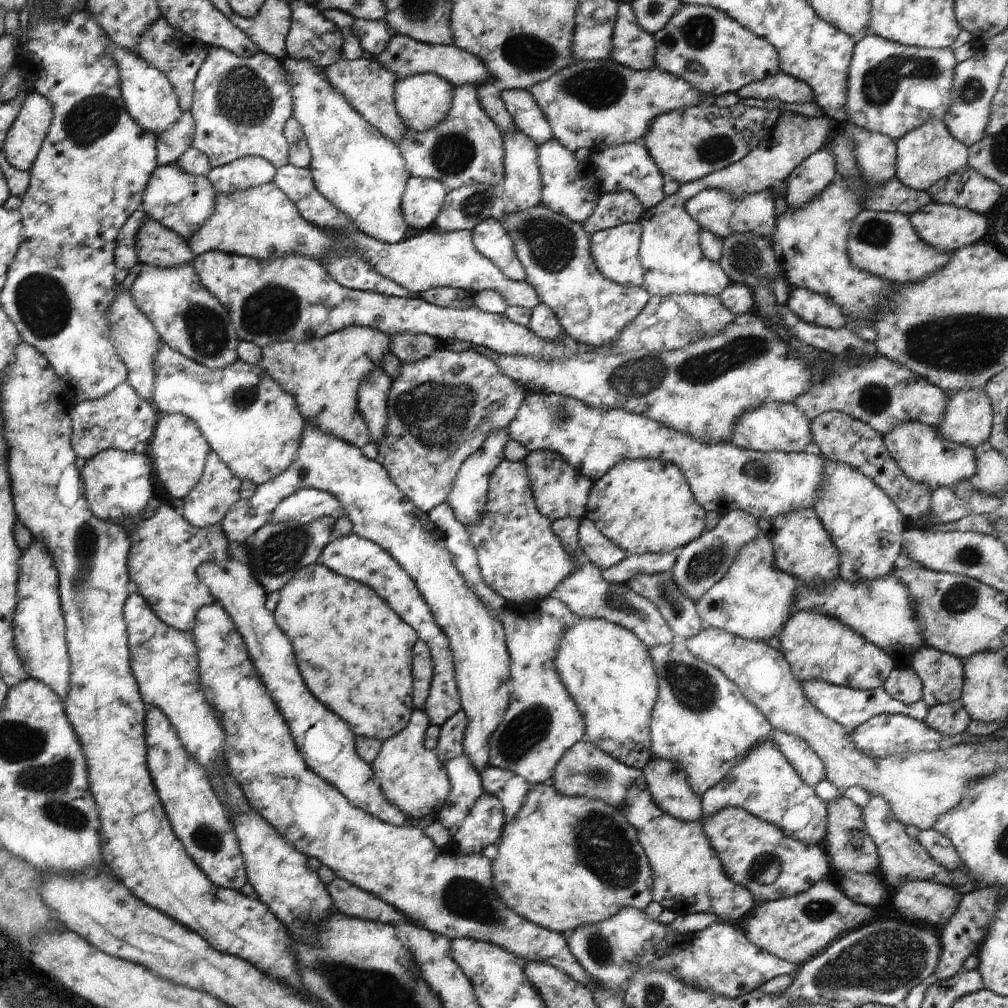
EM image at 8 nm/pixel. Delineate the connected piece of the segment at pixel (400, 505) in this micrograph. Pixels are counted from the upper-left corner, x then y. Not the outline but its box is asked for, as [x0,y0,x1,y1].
[218,422,512,774]

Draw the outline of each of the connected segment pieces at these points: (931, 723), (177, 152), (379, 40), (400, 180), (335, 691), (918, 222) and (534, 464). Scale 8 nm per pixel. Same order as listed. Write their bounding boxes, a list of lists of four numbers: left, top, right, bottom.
[[922,699,971,735],[156,112,194,165],[351,19,390,57],[279,56,419,244],[272,565,417,743],[908,201,987,252],[521,451,592,522]]

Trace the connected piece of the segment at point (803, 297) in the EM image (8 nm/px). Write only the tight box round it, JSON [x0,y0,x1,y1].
[785,288,846,329]

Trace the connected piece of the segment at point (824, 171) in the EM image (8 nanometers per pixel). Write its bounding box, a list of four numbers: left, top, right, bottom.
[784,148,834,209]

